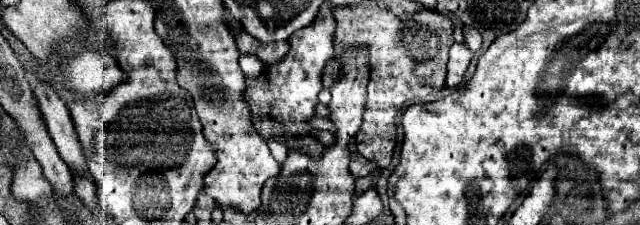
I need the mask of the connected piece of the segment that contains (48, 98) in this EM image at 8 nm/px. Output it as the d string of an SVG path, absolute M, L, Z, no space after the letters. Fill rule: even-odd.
M40 83L34 89L34 95L38 99L42 117L44 117L46 125L48 125L48 133L50 133L62 161L68 165L68 169L74 175L92 179L92 175L88 173L88 163L86 163L82 145L78 141L78 133L74 129L70 111L64 105L64 101L46 83Z

